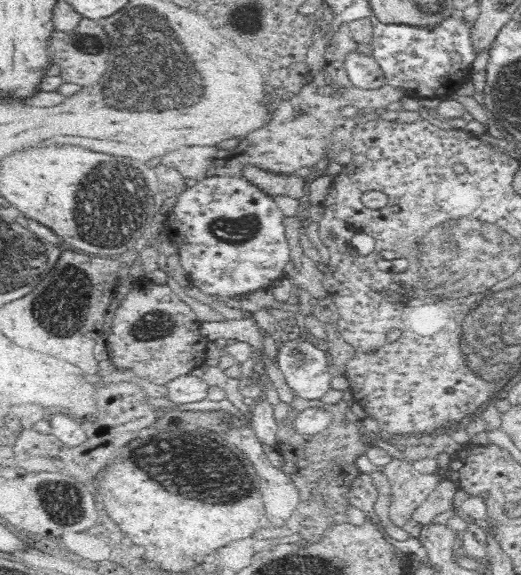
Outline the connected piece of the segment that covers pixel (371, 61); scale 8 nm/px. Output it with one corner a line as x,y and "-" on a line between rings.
359,51
350,52
346,56
344,67
350,82
358,88
373,91
374,88
388,84
382,67
373,56
364,55

